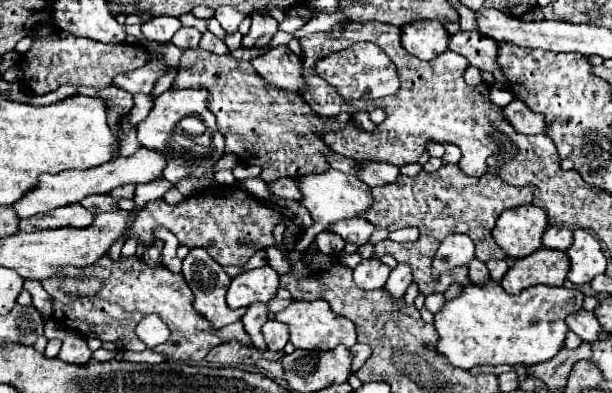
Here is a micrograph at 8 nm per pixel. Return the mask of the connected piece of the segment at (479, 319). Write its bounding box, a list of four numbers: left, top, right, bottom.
[434,283,586,369]

